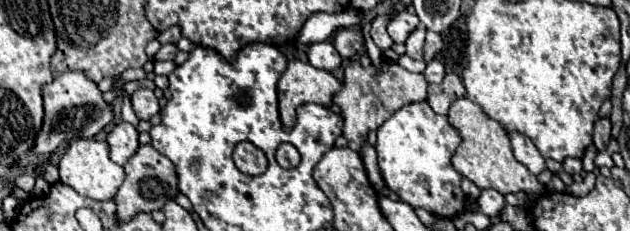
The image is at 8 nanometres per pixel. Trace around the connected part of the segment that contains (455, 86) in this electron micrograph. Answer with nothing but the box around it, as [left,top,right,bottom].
[428,75,466,115]

